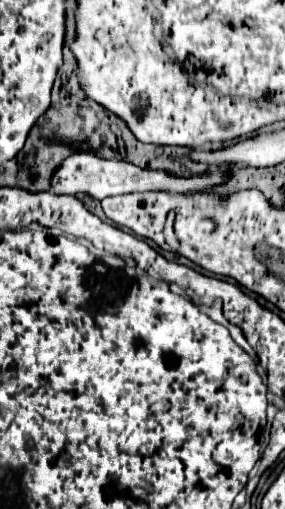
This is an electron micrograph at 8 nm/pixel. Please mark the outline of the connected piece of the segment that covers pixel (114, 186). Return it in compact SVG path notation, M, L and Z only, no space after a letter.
M75 152L69 158L61 162L57 172L51 176L51 190L53 194L89 194L97 200L103 200L107 196L117 196L117 194L131 194L131 192L147 192L147 190L165 190L165 192L191 192L191 190L201 190L201 188L213 188L221 184L227 176L223 174L225 170L221 168L209 168L209 176L193 176L193 178L177 178L167 172L151 172L143 170L135 164L123 162L123 160L105 160L99 158L91 152Z

